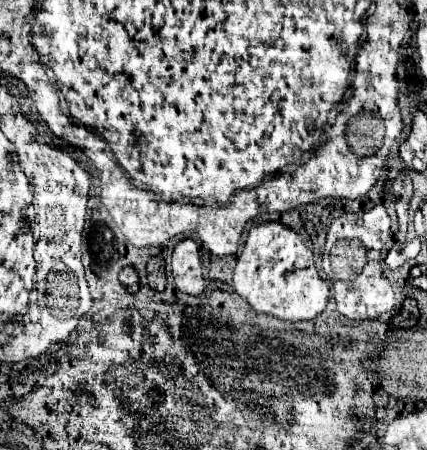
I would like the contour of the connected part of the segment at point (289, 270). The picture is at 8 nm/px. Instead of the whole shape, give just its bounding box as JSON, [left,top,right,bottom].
[233,223,329,321]

